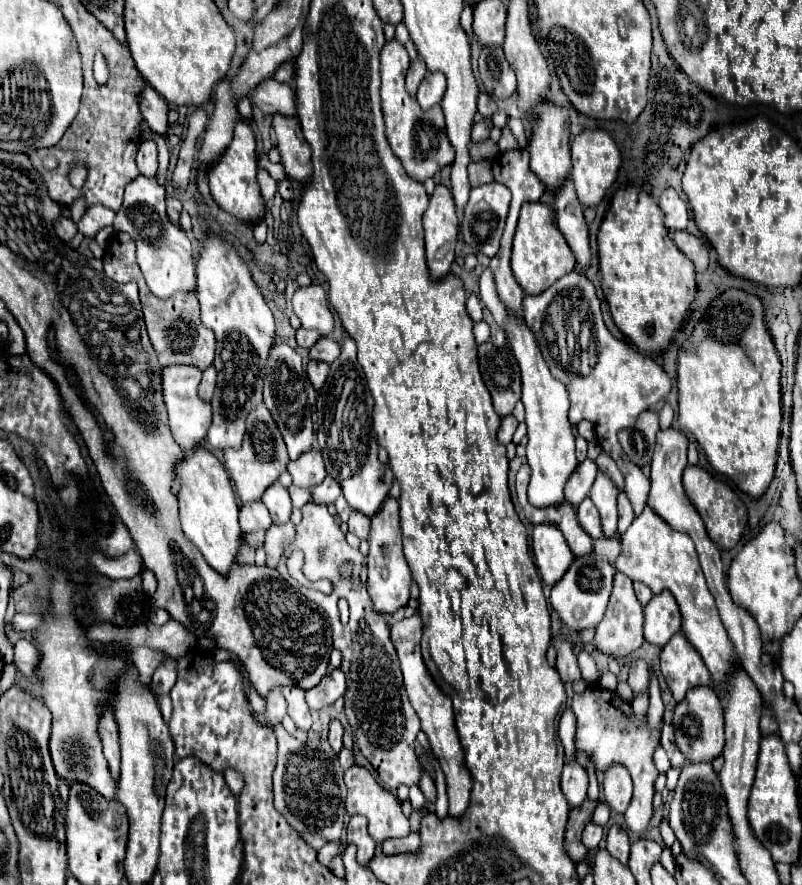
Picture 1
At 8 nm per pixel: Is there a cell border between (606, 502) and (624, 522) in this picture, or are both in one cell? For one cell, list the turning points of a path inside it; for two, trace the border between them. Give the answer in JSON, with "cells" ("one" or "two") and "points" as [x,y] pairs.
{"cells":"two","points":[[619,491],[617,497],[617,509],[619,516],[618,530],[620,534]]}

